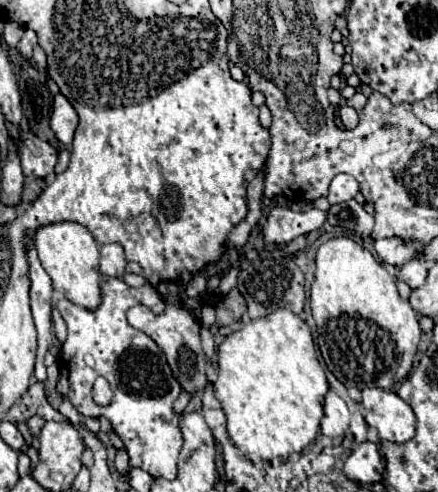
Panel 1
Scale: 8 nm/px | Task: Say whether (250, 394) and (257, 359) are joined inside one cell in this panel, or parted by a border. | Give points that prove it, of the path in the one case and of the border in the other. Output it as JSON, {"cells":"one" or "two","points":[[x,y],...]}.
{"cells":"one","points":[[269,381]]}

